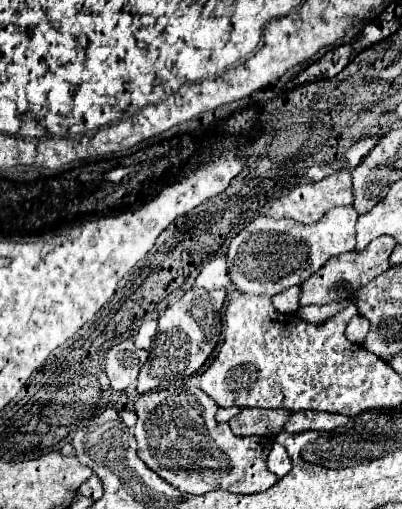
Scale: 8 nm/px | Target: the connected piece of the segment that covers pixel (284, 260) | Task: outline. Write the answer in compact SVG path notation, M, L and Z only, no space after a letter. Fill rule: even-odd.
M348 206L333 208L312 224L272 224L270 216L258 216L252 224L238 232L228 246L226 258L234 250L244 256L244 276L230 276L230 280L242 294L256 296L274 296L296 286L324 266L330 256L354 250L356 220L358 212Z

